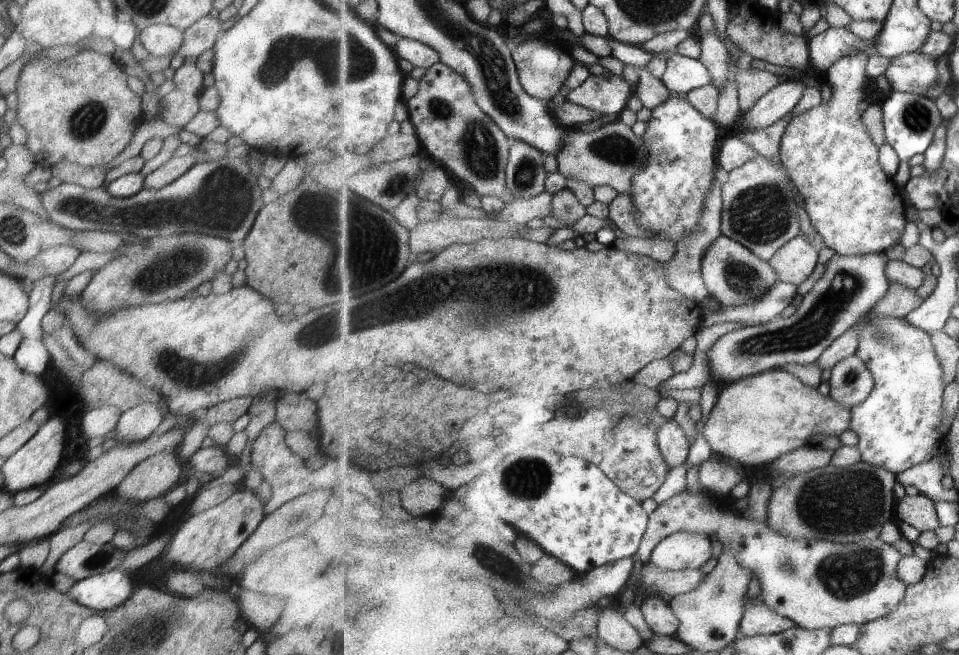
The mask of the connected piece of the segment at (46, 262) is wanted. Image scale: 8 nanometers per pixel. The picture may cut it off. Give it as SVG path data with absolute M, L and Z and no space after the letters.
M72 245L53 246L43 250L32 260L27 260L27 277L36 282L48 274L61 274L74 264L80 254L81 252Z

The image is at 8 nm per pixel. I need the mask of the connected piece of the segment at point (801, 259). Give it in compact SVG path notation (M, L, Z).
M801 234L798 238L792 240L792 242L788 242L788 244L772 258L771 262L772 266L776 268L776 272L780 274L780 281L799 285L806 282L806 280L814 274L814 270L818 268L818 264L820 264L820 247Z

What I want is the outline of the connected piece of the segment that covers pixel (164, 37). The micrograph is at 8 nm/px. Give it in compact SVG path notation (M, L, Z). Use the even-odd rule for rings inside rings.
M158 23L139 31L139 36L144 48L153 56L174 56L182 46L183 30Z

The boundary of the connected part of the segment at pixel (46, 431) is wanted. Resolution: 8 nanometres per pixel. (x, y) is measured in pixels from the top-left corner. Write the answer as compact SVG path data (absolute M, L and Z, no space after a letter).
M58 416L50 417L46 422L41 423L40 430L18 450L9 456L2 466L4 476L4 489L10 493L25 491L27 488L51 484L58 476L60 466L65 463L63 450L64 430L66 424Z

